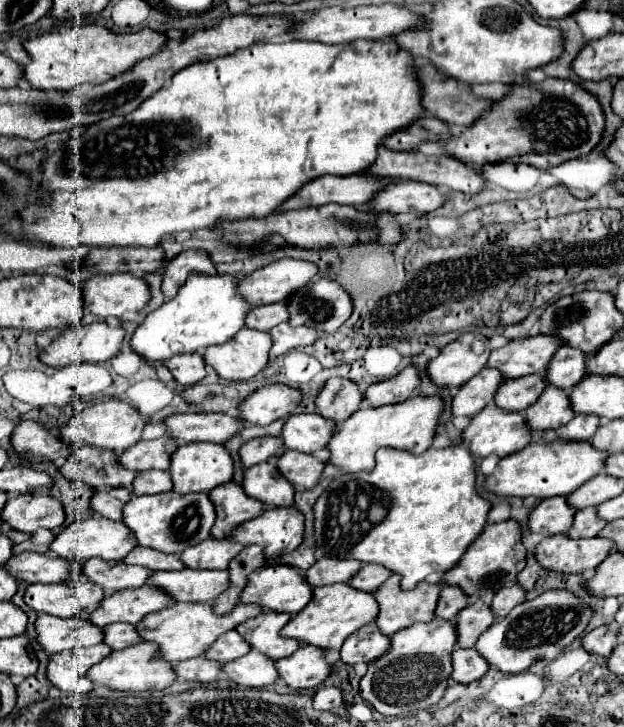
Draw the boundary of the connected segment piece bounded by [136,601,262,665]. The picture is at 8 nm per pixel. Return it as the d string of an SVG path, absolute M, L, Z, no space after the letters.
M176 601L170 607L148 613L136 625L136 629L146 641L158 643L160 657L164 657L166 661L170 661L174 665L184 659L204 655L222 633L238 627L240 623L244 623L248 619L254 619L260 613L262 613L262 607L256 603L242 603L242 605L236 605L232 611L218 615L210 603L180 603L180 601Z

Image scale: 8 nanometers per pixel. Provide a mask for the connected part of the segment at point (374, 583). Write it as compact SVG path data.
M364 565L360 569L360 573L356 573L356 577L352 577L350 585L356 587L356 589L362 589L362 591L368 591L368 593L374 593L376 589L380 589L380 585L390 577L392 573L382 567L382 565Z

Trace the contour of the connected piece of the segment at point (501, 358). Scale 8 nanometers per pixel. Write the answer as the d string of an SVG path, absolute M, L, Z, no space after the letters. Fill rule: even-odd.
M544 333L510 341L508 345L492 351L488 367L496 367L506 379L516 379L532 373L546 373L554 353L566 345L560 337L548 337Z

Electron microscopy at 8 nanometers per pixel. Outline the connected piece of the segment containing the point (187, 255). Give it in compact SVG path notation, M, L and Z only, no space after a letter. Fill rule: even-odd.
M182 251L170 263L164 267L162 273L162 293L164 299L170 301L176 297L178 289L186 283L190 273L202 273L202 275L214 275L216 269L210 261L210 257L204 251Z

